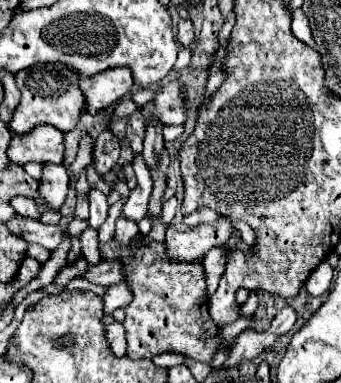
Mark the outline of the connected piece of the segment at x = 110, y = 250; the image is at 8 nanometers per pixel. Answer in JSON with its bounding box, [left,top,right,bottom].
[100,234,220,362]

